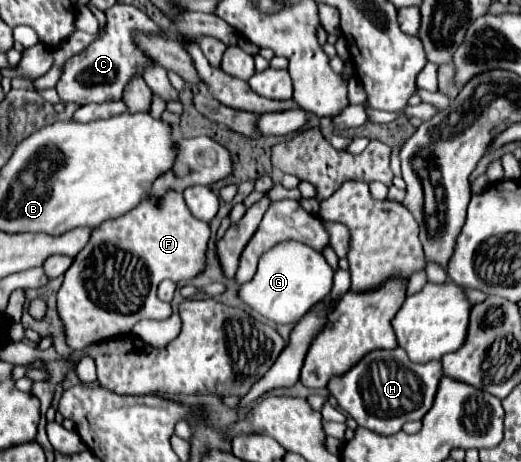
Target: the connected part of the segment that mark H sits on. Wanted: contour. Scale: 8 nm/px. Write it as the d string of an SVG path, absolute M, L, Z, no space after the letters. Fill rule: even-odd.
M396 347L396 349L380 349L380 351L372 351L368 353L356 367L352 367L348 371L348 375L342 375L342 377L334 377L330 383L328 383L328 389L330 393L338 399L340 407L344 411L348 411L356 423L360 427L366 427L370 431L376 431L380 435L394 435L402 429L404 423L408 421L418 421L422 419L430 407L432 407L432 401L434 401L434 395L436 395L436 389L438 389L438 383L442 379L442 363L440 361L432 361L432 363L412 363L406 355L406 351L402 347Z

